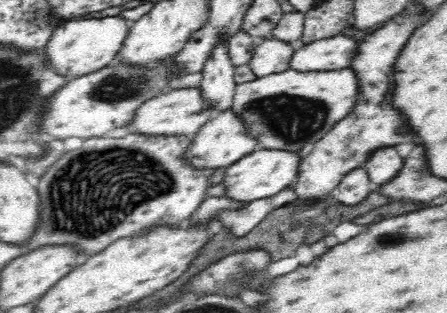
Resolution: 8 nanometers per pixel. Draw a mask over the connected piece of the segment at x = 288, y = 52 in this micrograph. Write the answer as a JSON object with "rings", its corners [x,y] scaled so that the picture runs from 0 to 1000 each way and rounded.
{"rings":[[[602,115],[579,131],[557,204],[579,249],[638,227],[651,214],[664,150],[662,137]]]}

